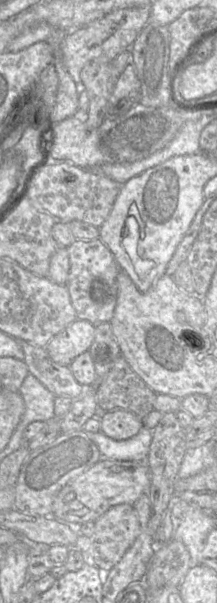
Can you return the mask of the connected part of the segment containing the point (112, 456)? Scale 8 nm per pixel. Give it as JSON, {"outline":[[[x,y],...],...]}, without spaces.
{"outline":[[[152,410],[142,419],[143,426],[139,433],[127,440],[114,440],[102,431],[97,433],[86,432],[88,437],[97,445],[102,458],[117,461],[146,462],[152,431],[161,420],[163,414]]]}

